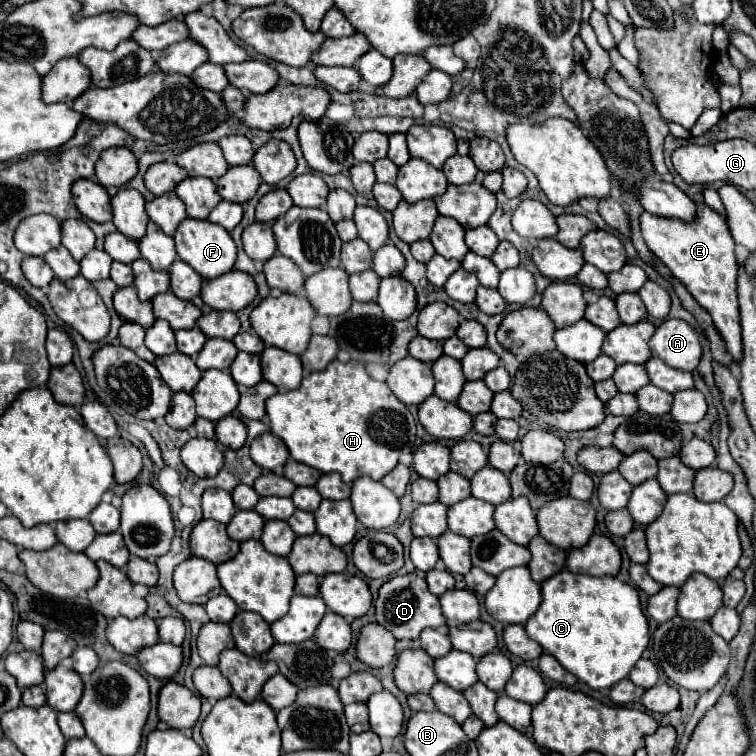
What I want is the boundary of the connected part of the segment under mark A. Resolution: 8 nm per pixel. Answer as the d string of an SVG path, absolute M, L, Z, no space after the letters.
M664 320L650 340L652 354L672 368L692 372L702 358L700 334L684 320Z

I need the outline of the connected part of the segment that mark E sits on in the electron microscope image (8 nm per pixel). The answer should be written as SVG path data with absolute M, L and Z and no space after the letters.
M698 204L698 214L692 222L682 222L678 218L662 218L650 212L640 214L642 238L648 248L670 268L670 272L686 286L686 290L700 302L704 310L710 312L714 326L728 344L730 354L736 362L742 358L742 338L740 338L740 310L738 310L738 260L734 256L734 240L726 218L712 210L708 204Z

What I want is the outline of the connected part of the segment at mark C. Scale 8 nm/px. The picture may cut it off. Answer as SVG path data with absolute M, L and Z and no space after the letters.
M568 570L542 582L542 604L524 628L532 640L594 690L612 688L614 682L628 678L650 642L648 620L634 586L612 576L594 578Z

